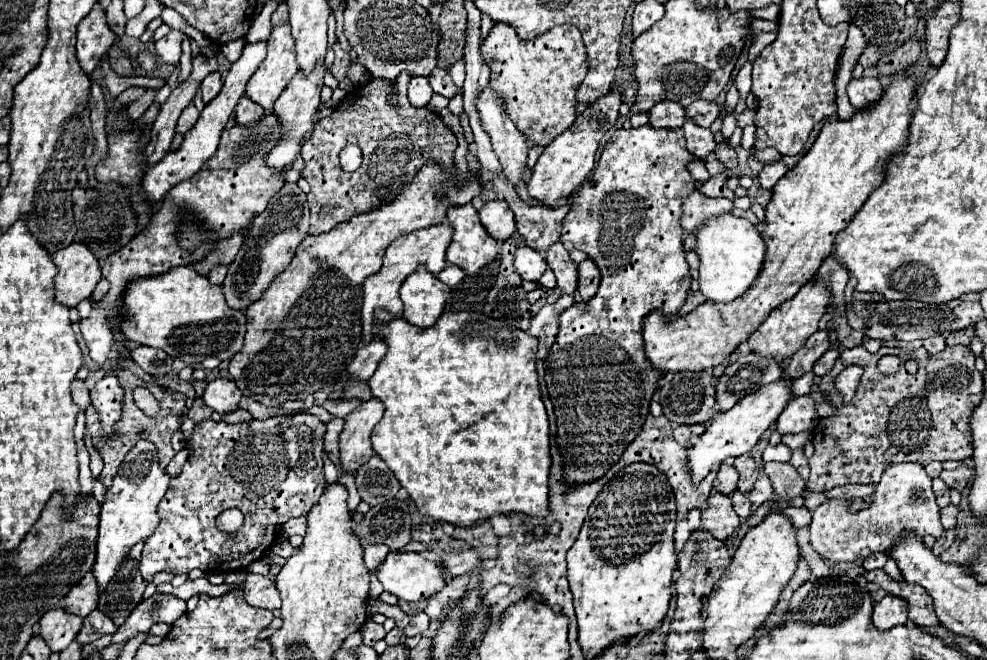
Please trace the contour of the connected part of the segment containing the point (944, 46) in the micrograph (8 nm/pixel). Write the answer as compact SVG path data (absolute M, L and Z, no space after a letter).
M944 1L938 11L926 19L926 51L932 65L940 65L948 51L948 37L952 27L960 21L960 3Z

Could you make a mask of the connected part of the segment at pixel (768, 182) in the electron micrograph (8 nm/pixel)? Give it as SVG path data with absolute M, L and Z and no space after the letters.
M768 163L768 165L764 165L764 169L760 171L758 181L760 181L760 185L762 185L764 189L772 189L772 187L776 185L776 181L786 175L786 171L788 171L788 167L786 167L784 163Z

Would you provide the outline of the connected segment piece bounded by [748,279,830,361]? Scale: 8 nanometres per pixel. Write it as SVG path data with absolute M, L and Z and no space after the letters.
M812 279L808 281L792 299L776 307L772 315L750 335L748 345L754 355L772 355L772 359L788 359L792 357L798 349L804 347L808 337L818 331L818 321L826 313L826 305L830 301L830 291L822 283L822 279Z

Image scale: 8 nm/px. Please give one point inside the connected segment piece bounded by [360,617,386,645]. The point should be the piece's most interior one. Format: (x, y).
(371, 631)

